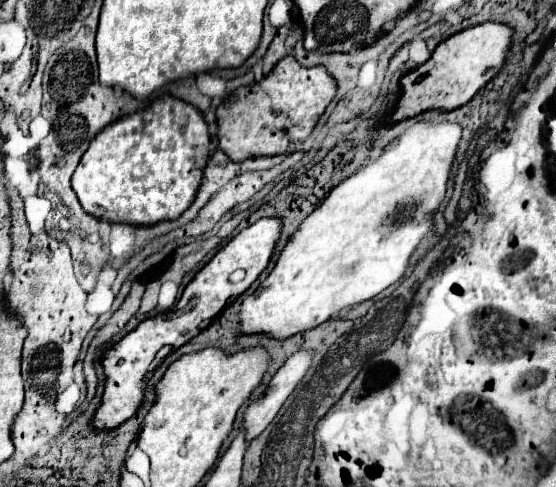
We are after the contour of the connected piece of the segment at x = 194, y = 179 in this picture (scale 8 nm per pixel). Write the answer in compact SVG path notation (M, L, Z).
M161 97L145 111L105 127L73 173L73 191L83 211L109 223L155 225L173 221L195 201L207 165L211 137L201 113L179 99Z

